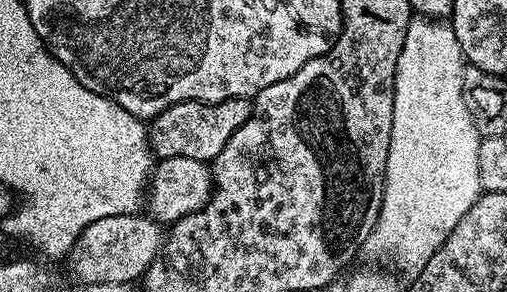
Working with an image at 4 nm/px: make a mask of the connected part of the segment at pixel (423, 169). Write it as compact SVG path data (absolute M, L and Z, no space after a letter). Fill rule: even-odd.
M423 16L413 17L406 32L402 56L398 56L394 84L394 120L390 152L386 160L384 199L378 220L363 249L363 253L372 258L392 257L397 271L419 272L428 263L428 257L439 246L443 246L482 193L478 180L478 148L481 135L476 133L476 125L466 108L466 100L462 100L465 65L462 48L447 21Z

